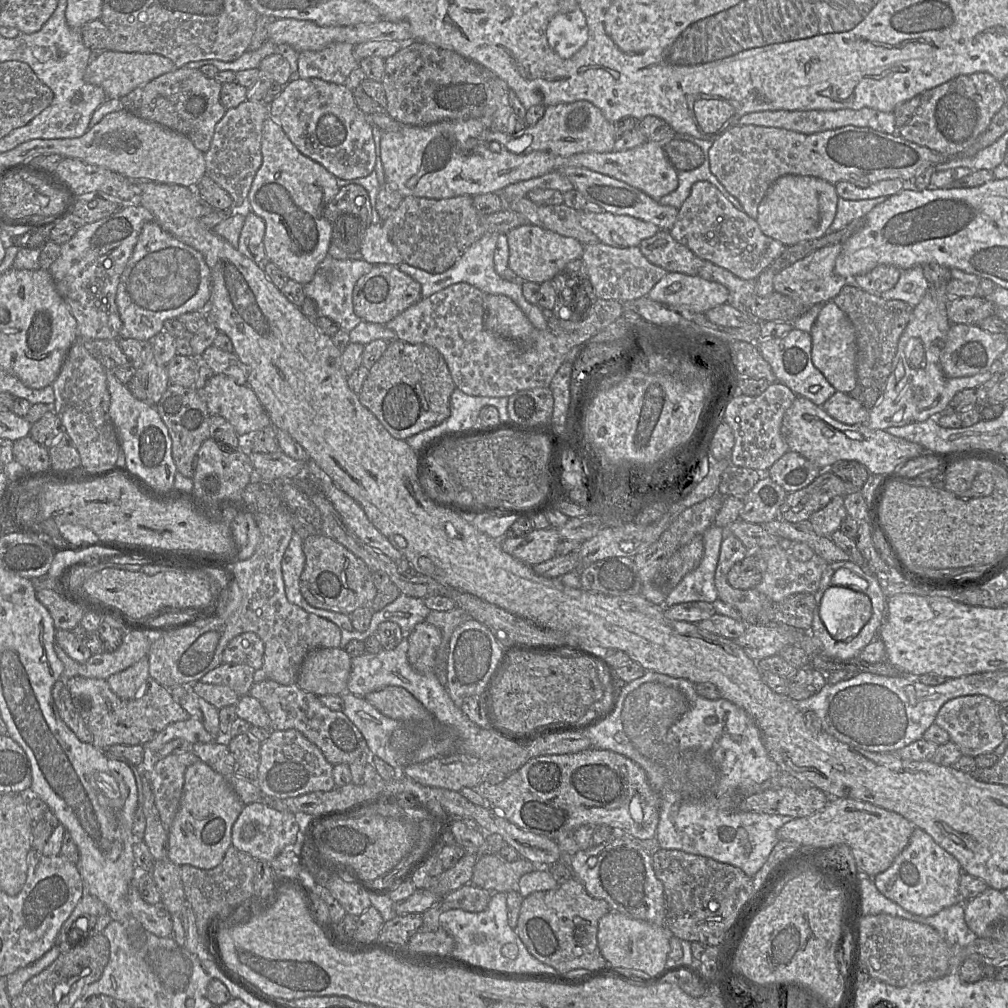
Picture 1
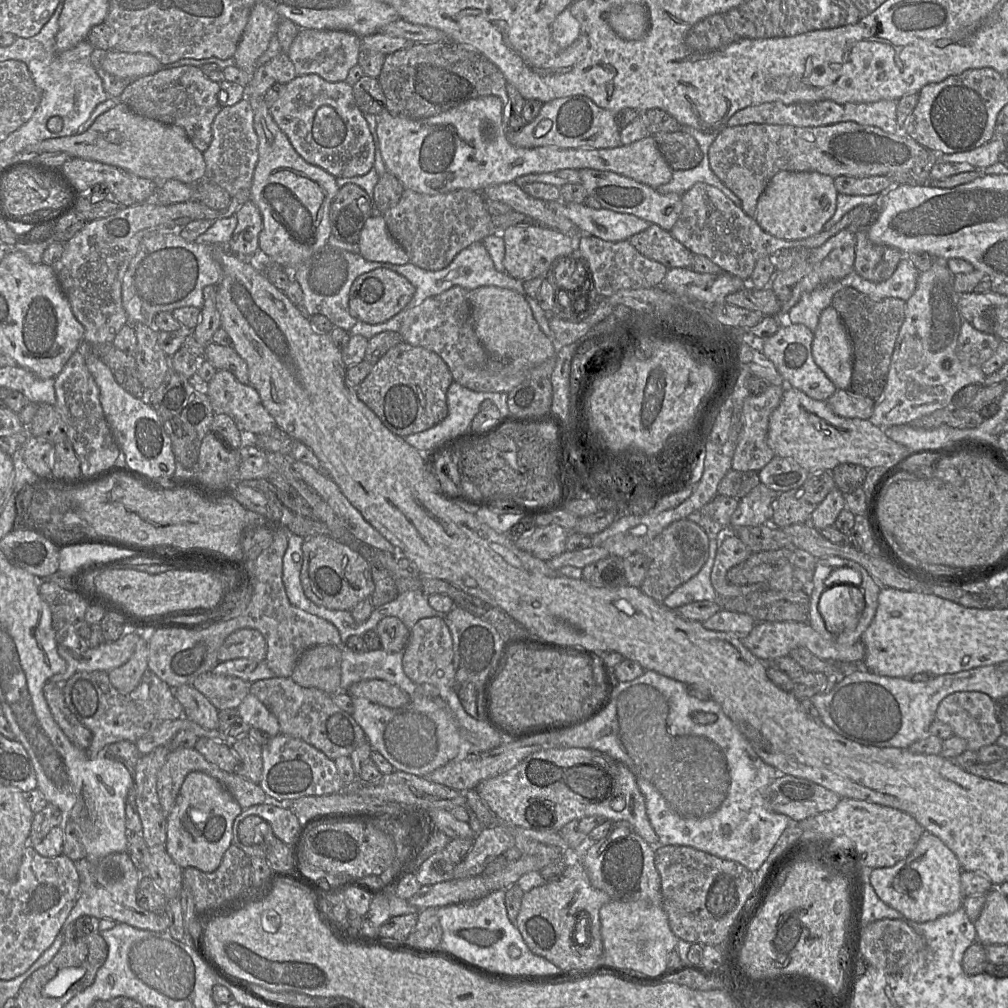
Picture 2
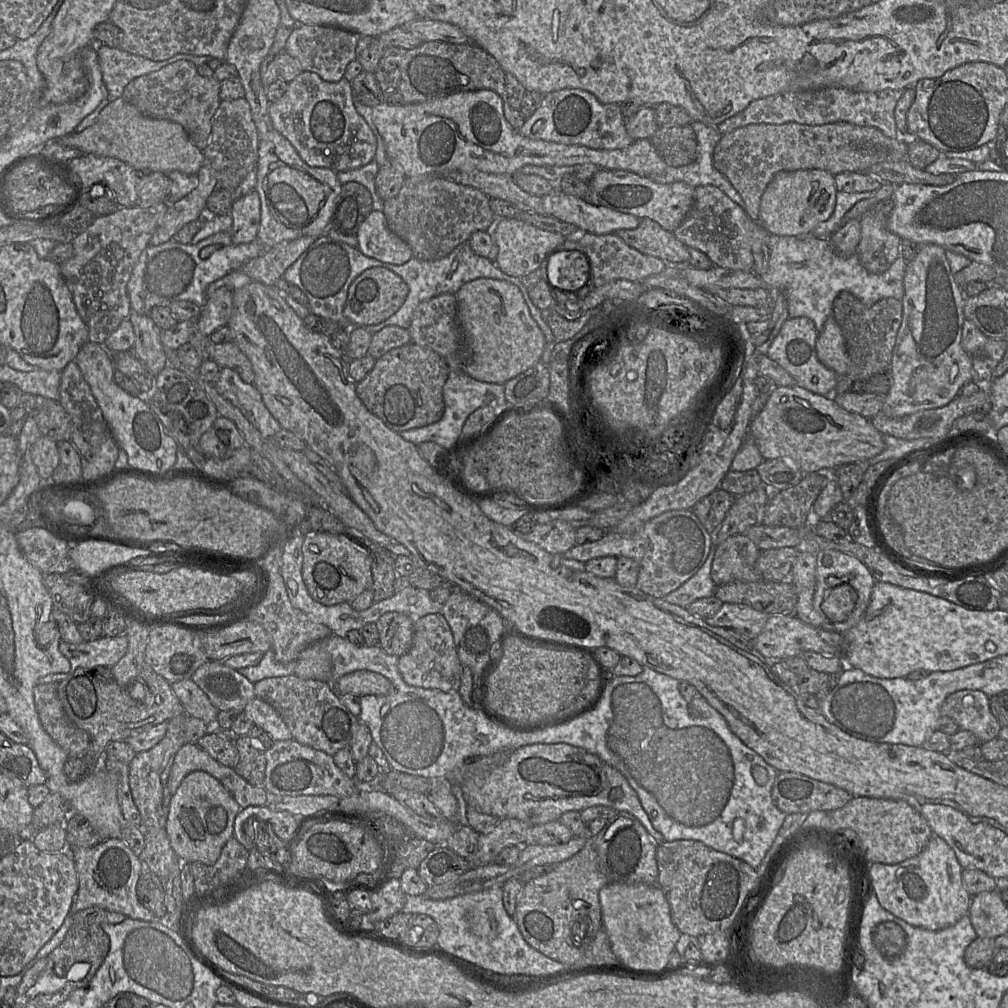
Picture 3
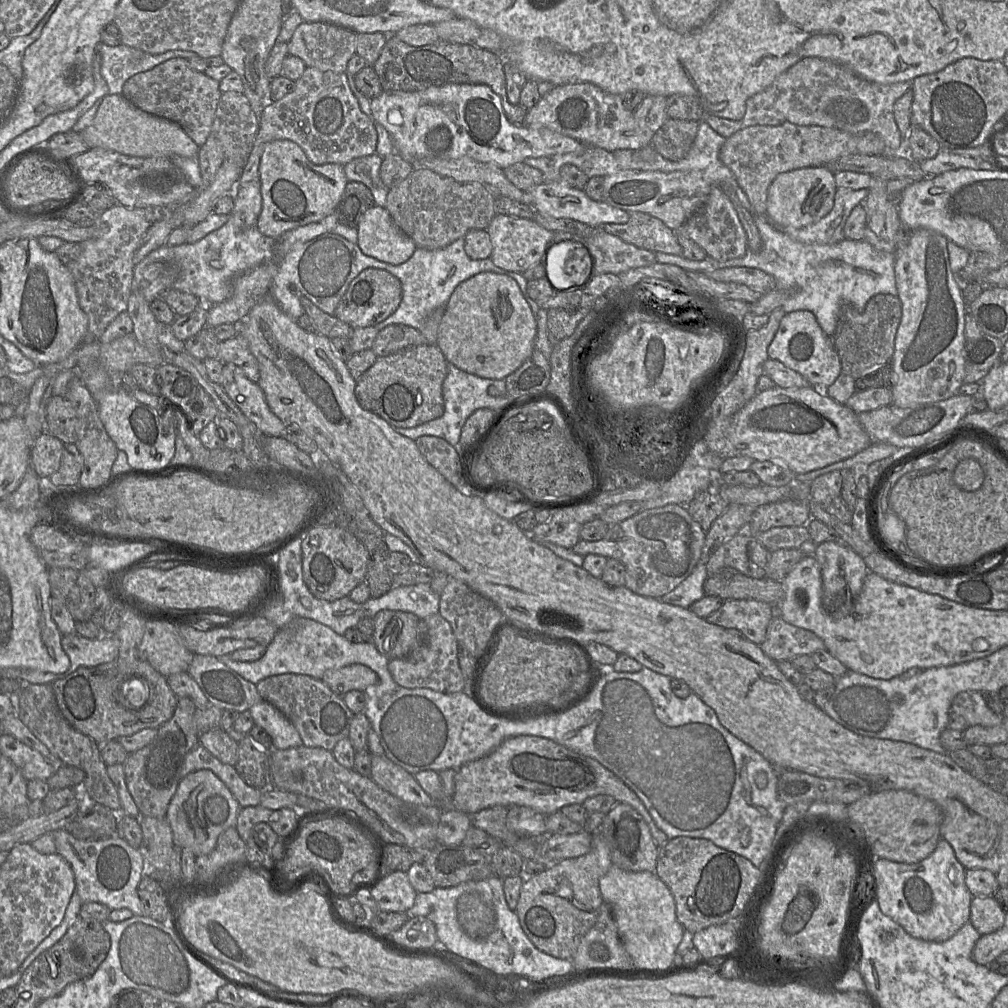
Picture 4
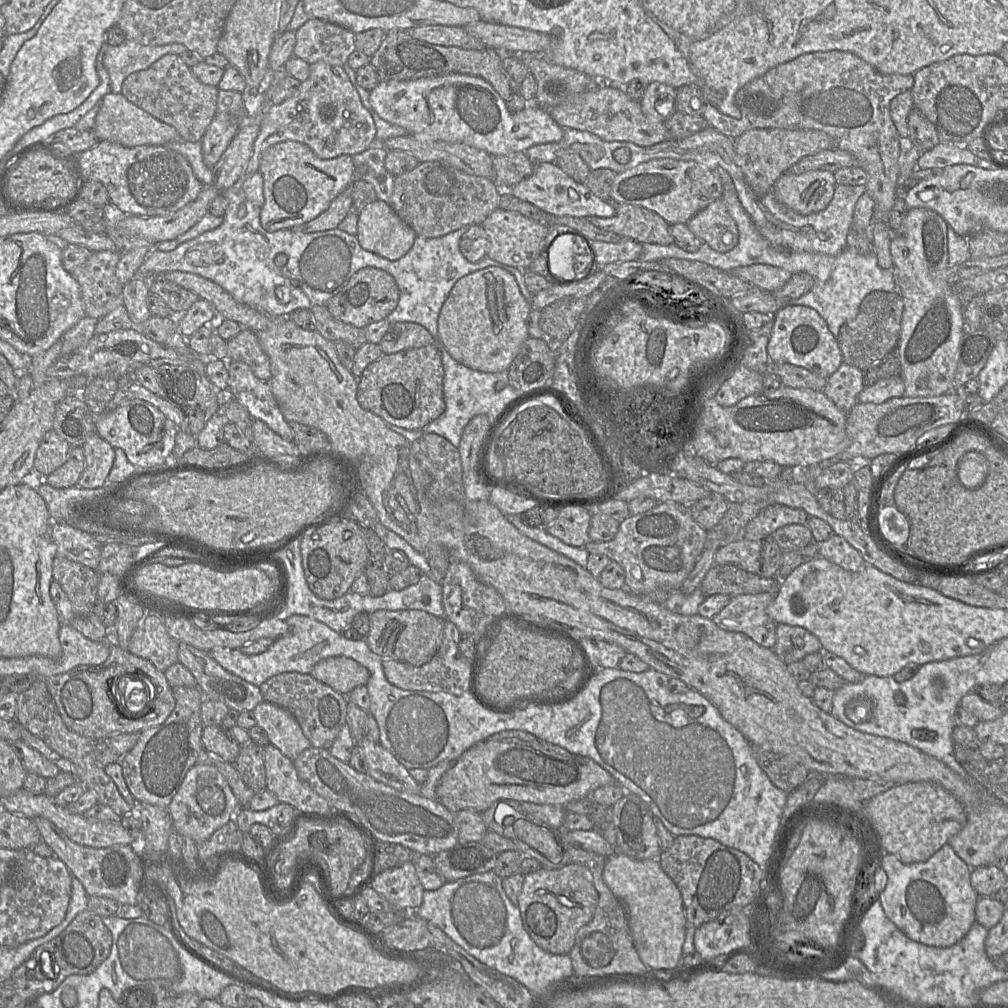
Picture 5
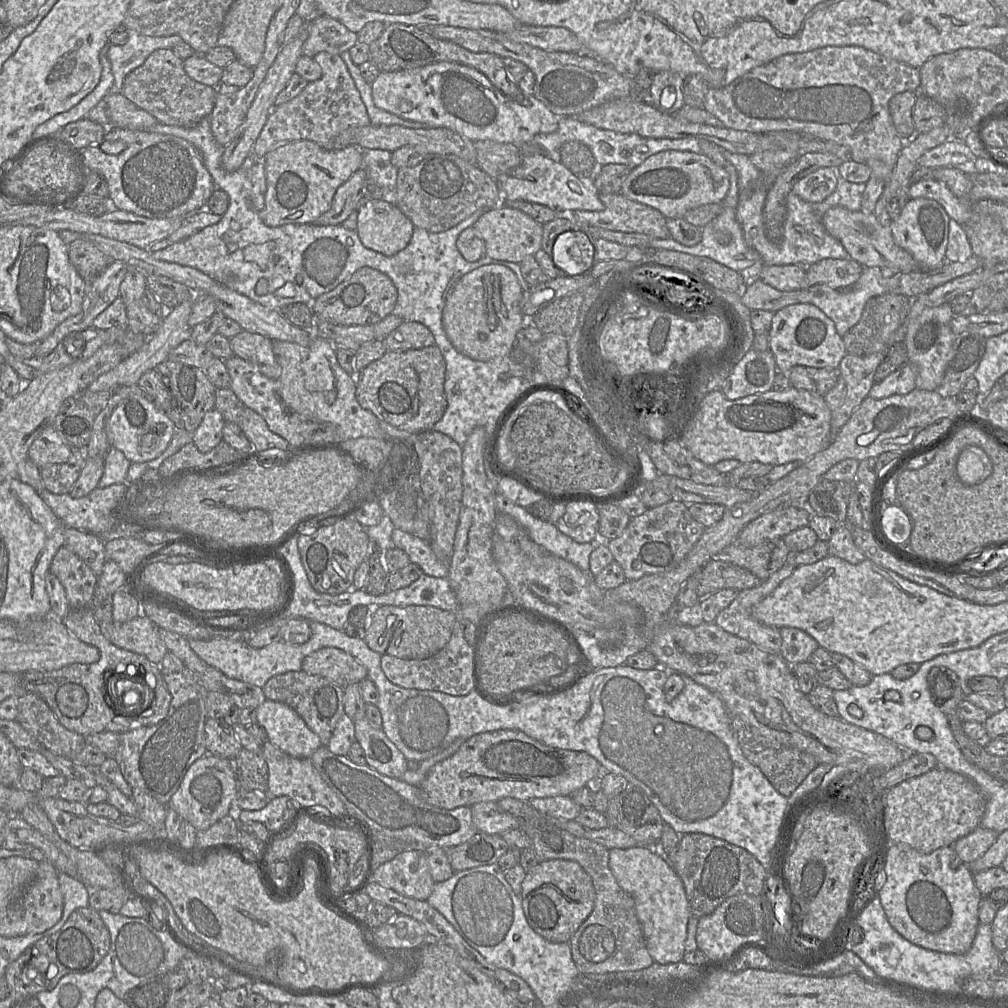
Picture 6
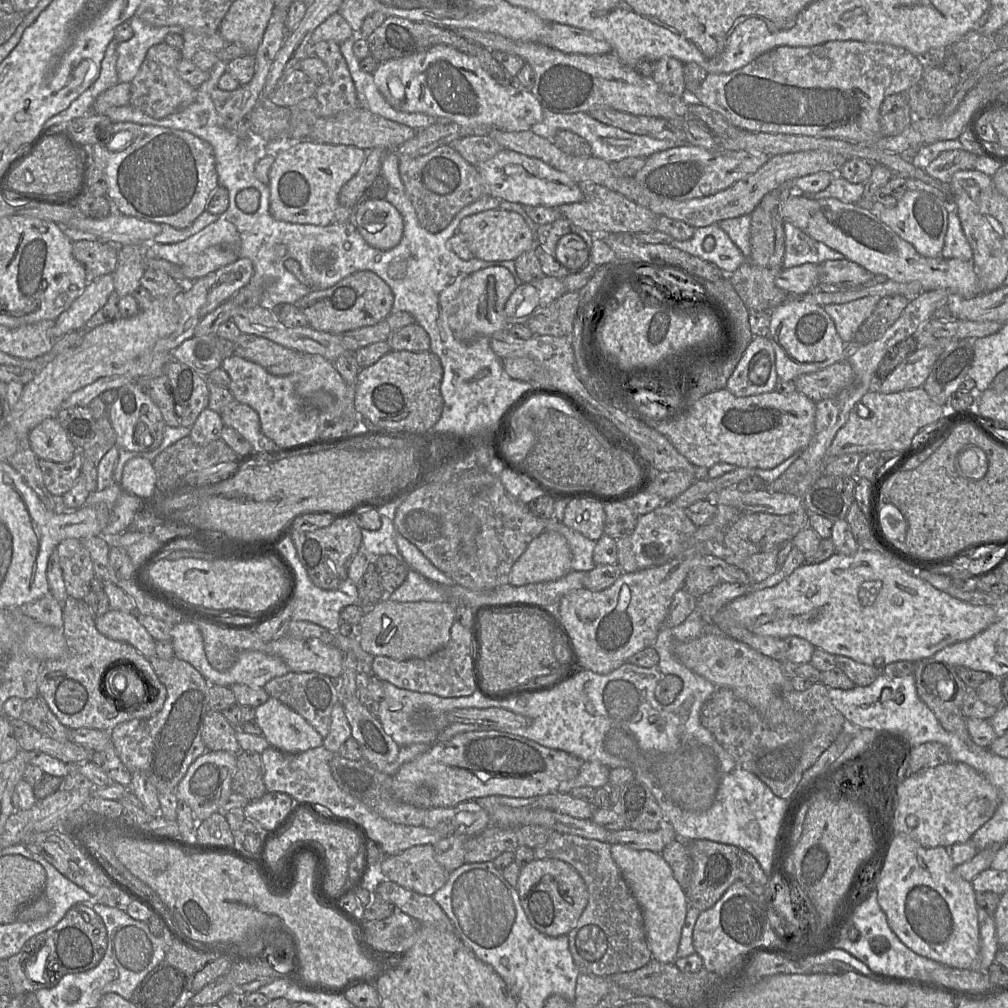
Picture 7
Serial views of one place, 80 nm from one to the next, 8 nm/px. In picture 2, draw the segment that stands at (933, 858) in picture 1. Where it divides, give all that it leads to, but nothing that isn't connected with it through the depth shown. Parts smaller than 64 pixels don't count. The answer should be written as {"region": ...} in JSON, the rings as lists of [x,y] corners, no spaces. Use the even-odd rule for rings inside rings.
{"region":[[[924,832],[913,851],[892,867],[875,868],[870,883],[878,897],[906,918],[917,923],[952,914],[966,897],[961,886],[962,867],[956,855],[935,835]]]}

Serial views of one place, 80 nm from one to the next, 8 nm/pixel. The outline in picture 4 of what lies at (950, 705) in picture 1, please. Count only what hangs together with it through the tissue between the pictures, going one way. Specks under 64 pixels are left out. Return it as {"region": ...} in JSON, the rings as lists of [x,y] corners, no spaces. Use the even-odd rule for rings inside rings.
{"region":[[[965,691],[956,695],[950,712],[962,716],[969,726],[993,727],[1003,723],[1003,718],[988,708],[982,694],[977,691]]]}

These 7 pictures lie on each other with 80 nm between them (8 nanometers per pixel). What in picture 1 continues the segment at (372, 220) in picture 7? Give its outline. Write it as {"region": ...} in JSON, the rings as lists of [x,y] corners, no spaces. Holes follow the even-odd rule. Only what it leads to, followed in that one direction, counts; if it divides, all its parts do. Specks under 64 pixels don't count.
{"region":[[[371,223],[362,239],[360,252],[365,261],[372,264],[400,265],[402,257],[389,239],[383,223]]]}

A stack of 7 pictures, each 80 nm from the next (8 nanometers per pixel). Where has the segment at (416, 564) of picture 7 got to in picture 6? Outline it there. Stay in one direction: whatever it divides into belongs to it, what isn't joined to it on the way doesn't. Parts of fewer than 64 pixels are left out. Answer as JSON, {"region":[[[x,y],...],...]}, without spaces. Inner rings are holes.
{"region":[[[394,528],[391,539],[396,548],[403,550],[410,562],[417,564],[424,574],[437,578],[448,578],[448,565],[442,564],[433,553],[428,541]]]}

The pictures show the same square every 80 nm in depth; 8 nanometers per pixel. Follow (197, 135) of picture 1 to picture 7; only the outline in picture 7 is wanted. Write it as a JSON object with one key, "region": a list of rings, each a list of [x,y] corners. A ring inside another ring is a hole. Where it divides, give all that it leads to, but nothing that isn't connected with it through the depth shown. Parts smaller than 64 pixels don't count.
{"region":[[[166,41],[150,47],[138,73],[130,82],[130,105],[154,119],[162,119],[193,104],[198,90],[179,76],[177,64],[181,59],[180,51]]]}

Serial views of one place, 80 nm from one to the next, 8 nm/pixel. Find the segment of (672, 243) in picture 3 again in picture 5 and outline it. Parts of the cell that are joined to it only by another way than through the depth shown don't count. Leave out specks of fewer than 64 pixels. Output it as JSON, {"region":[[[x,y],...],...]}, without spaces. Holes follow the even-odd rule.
{"region":[[[612,203],[616,210],[614,216],[610,218],[588,216],[585,217],[586,220],[598,228],[614,232],[640,244],[674,243],[670,225],[657,213],[637,205]]]}

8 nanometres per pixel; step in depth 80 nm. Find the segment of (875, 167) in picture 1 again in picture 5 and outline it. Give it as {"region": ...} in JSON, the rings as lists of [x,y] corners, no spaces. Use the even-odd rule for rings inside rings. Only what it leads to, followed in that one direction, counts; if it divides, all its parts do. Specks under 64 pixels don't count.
{"region":[[[750,129],[734,139],[734,163],[741,169],[747,185],[757,196],[768,193],[775,181],[806,156],[835,148],[825,132],[813,129]]]}

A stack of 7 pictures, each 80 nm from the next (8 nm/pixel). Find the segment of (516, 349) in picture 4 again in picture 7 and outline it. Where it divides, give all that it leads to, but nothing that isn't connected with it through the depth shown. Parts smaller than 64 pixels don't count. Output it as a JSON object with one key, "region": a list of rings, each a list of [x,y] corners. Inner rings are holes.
{"region":[[[492,266],[480,269],[467,276],[458,292],[457,297],[451,301],[450,314],[448,325],[458,341],[469,341],[476,336],[491,336],[493,333],[507,329],[507,321],[505,319],[504,307],[505,304],[516,289],[516,281],[511,272],[502,266]]]}

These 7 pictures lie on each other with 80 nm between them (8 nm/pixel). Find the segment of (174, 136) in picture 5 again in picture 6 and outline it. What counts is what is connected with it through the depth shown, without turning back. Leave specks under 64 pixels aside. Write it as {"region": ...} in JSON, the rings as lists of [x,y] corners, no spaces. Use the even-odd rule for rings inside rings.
{"region":[[[111,92],[104,100],[107,102],[107,115],[111,126],[150,131],[158,122],[151,114],[128,100],[122,92]]]}

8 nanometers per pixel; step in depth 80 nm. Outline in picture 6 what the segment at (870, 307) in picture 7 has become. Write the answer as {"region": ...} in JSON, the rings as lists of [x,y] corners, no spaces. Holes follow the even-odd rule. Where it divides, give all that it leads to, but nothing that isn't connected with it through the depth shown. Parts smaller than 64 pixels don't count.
{"region":[[[864,267],[859,279],[846,290],[831,289],[812,299],[835,324],[837,333],[843,337],[862,316],[866,302],[887,293],[885,278],[879,267]]]}

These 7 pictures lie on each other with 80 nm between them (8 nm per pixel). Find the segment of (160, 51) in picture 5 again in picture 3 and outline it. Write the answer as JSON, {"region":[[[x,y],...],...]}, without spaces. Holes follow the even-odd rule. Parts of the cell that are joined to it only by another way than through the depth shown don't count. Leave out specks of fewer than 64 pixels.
{"region":[[[96,44],[103,82],[108,90],[108,100],[120,98],[124,88],[133,79],[157,71],[178,60],[188,60],[196,66],[207,64],[213,57],[176,54],[164,61],[153,61],[129,53],[119,47]]]}

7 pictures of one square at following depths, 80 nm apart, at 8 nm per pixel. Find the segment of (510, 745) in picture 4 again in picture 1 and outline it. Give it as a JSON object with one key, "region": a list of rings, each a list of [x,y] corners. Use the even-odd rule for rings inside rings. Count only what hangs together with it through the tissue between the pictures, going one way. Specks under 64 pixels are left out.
{"region":[[[590,748],[577,753],[538,756],[502,782],[478,787],[487,805],[499,811],[508,821],[556,841],[562,832],[575,830],[584,824],[608,825],[636,839],[648,840],[655,836],[659,822],[660,798],[649,785],[644,769],[633,760],[610,750]]]}

